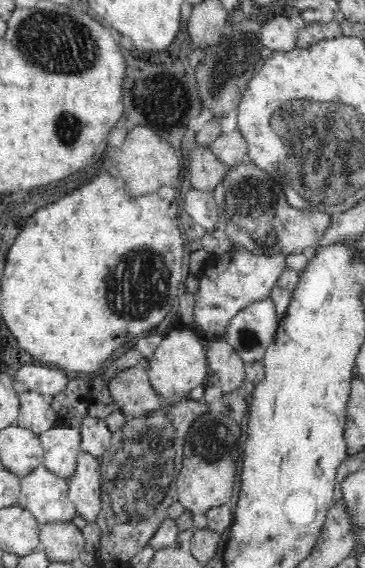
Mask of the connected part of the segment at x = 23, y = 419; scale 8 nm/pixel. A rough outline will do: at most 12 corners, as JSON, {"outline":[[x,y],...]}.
{"outline":[[19,394],[17,424],[36,434],[57,425],[50,398]]}

